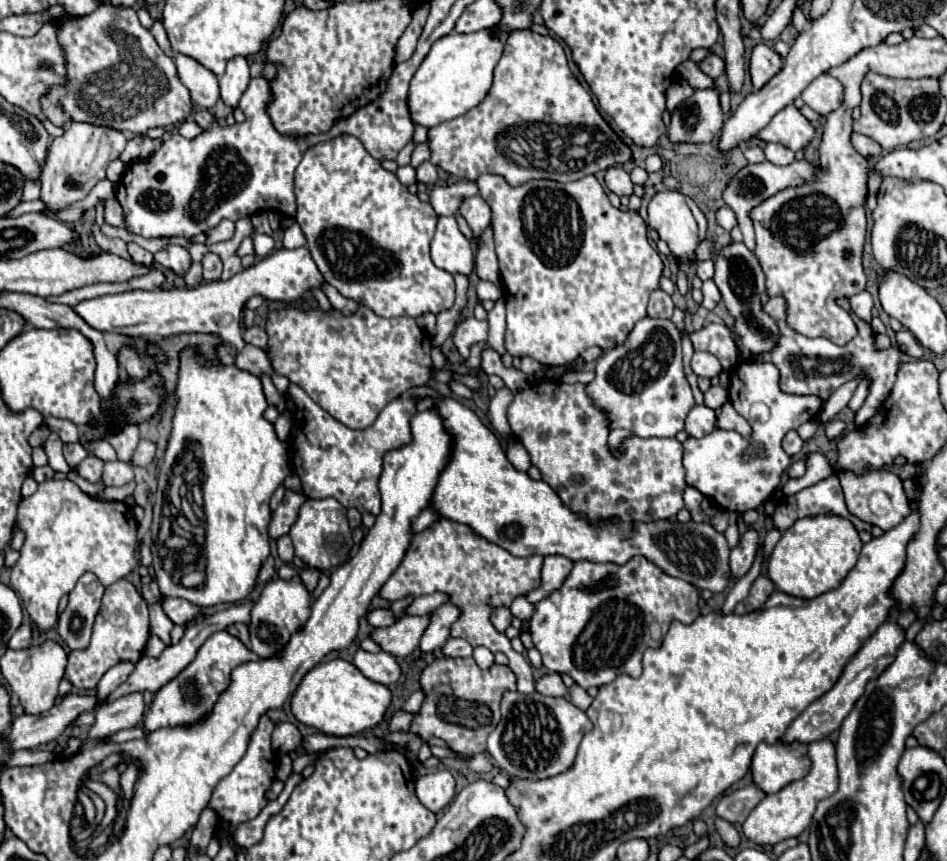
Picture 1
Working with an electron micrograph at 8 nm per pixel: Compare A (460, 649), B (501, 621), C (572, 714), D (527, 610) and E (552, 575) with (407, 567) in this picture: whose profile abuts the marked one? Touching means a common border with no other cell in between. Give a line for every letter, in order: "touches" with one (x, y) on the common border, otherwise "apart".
A: touches (464, 640)
B: touches (490, 619)
C: touches (524, 693)
D: touches (516, 598)
E: touches (539, 577)

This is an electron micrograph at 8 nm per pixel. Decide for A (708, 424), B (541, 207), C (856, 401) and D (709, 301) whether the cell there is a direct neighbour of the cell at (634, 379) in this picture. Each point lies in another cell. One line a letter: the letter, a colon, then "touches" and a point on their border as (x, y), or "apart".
A: touches (686, 416)
B: touches (628, 334)
C: apart
D: apart

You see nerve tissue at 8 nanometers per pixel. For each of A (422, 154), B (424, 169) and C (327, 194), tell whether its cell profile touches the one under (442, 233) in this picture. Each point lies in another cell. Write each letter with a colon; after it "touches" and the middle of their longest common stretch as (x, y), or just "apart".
A: apart
B: apart
C: touches (429, 251)

